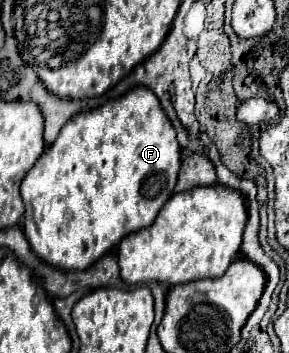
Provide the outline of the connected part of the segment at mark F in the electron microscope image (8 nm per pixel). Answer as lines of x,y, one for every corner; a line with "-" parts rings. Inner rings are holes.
138,86
138,90
126,94
122,100
76,114
76,118
60,130
56,142
48,146
20,186
20,196
26,206
24,234
32,250
56,268
86,270
128,234
152,226
178,182
182,166
180,154
172,122
162,110
156,94
144,86

